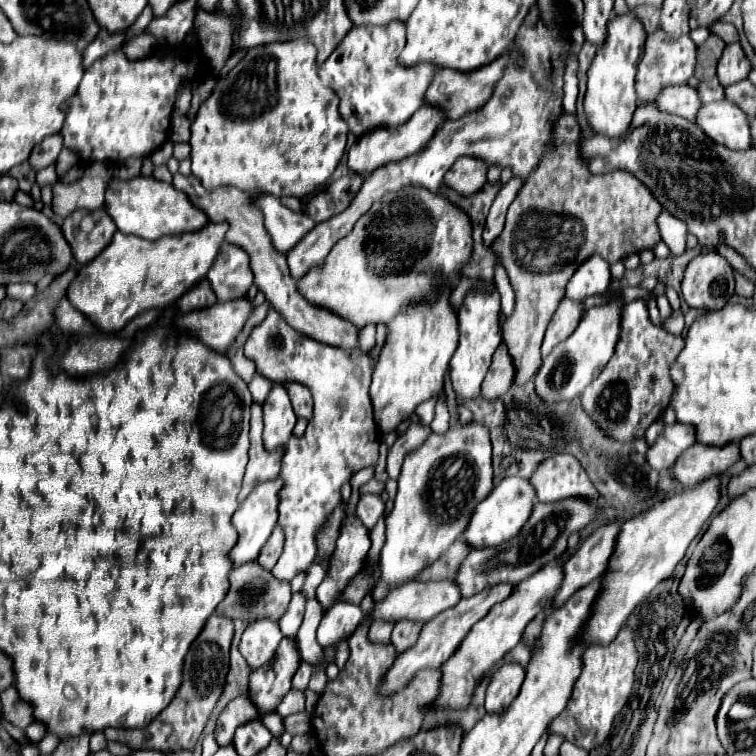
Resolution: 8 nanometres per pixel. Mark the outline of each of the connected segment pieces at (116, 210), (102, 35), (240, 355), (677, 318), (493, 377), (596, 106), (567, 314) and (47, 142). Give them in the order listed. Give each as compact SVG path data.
M132 177L132 179L114 179L110 182L105 191L104 209L110 213L110 217L116 221L118 231L122 233L132 233L144 239L162 239L162 237L170 237L170 235L180 235L180 233L188 233L192 229L200 229L200 225L208 223L208 217L204 211L196 209L190 201L188 195L174 189L170 183L158 181L154 177Z
M105 29L100 30L97 37L83 52L82 65L84 65L84 69L88 69L96 59L120 49L124 43L125 34L126 30L114 34L108 33Z
M244 347L236 349L236 353L232 353L232 357L230 357L230 359L232 359L232 363L234 363L236 371L238 371L246 381L250 381L250 379L252 379L252 375L256 373L256 363L244 355Z
M676 311L676 313L664 323L664 329L670 331L670 333L674 333L674 335L680 335L682 329L684 329L684 317L682 317L682 313Z
M500 345L492 357L492 365L482 383L482 397L488 401L496 401L512 387L512 379L514 379L512 359L506 351L506 345Z
M634 15L614 17L608 23L608 39L596 51L596 57L588 69L588 89L584 95L584 111L590 127L598 135L606 137L622 137L628 133L628 125L632 125L632 113L638 107L638 97L634 91L634 77L642 57L642 47L646 41L646 33L642 23Z
M568 299L560 301L546 329L546 337L542 343L542 357L546 357L554 349L554 345L558 345L560 341L568 339L574 333L580 317L582 317L582 303L568 301Z
M52 135L46 137L40 145L36 145L36 149L32 151L28 163L34 171L40 171L42 167L48 167L50 163L54 163L58 159L58 153L62 149L62 135Z

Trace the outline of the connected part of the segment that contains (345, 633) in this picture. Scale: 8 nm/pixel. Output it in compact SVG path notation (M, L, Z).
M338 601L332 609L328 609L318 627L318 643L328 647L330 643L338 643L344 637L350 637L362 619L362 609L354 603Z

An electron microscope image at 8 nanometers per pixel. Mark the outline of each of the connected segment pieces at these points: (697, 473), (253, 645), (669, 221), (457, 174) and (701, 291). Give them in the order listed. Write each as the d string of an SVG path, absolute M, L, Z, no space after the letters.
M694 443L674 465L672 475L684 487L694 487L696 483L706 481L708 477L722 475L734 463L738 463L740 447L736 443L716 447L716 445L702 445Z
M262 619L248 625L240 639L240 653L250 665L250 669L258 669L260 665L266 665L274 657L282 637L284 635L280 627L270 619Z
M662 211L660 215L660 231L662 231L662 241L672 249L674 255L682 255L686 251L686 225L672 217L668 211Z
M458 157L446 173L444 183L464 195L476 193L486 183L486 163L476 157Z
M716 251L694 257L682 279L682 297L696 309L722 309L734 295L734 269Z

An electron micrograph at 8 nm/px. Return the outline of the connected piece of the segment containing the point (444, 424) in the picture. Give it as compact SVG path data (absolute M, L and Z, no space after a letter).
M438 399L438 403L436 403L436 417L432 421L432 431L434 433L446 433L448 431L448 419L450 419L450 413L446 409L446 403Z

